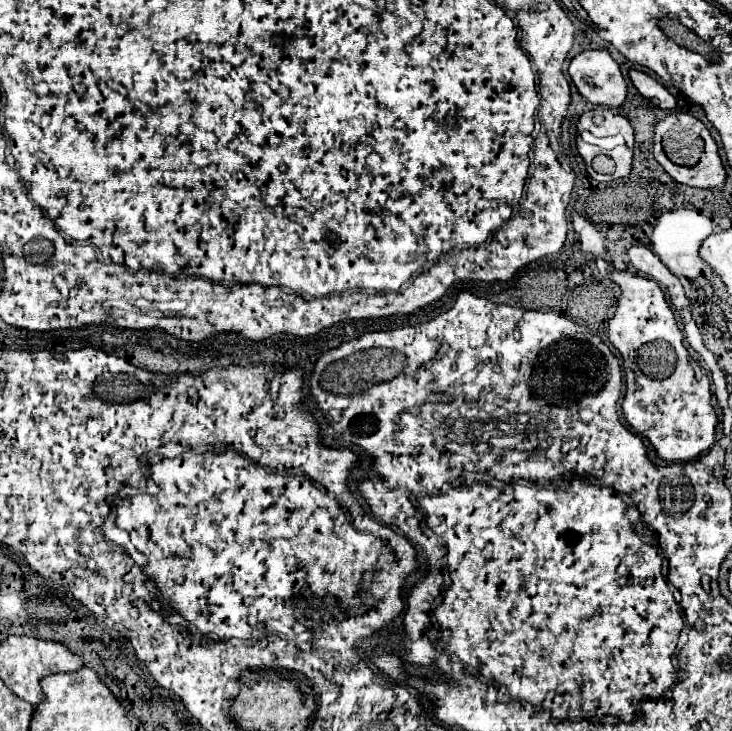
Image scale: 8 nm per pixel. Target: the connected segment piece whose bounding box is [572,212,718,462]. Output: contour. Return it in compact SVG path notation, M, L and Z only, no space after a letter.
M574 212L572 226L578 234L580 250L602 262L608 280L620 286L620 298L614 316L608 320L608 340L622 356L626 394L622 412L636 434L642 434L666 462L688 462L712 448L716 436L716 412L712 408L711 381L698 368L684 346L682 332L654 280L616 270L610 254L604 250L606 230L598 228L586 216Z

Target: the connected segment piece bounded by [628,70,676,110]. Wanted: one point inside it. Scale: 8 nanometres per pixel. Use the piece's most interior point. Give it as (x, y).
(650, 88)

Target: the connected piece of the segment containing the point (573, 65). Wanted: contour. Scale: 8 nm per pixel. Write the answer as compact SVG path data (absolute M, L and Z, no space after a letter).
M584 50L570 62L568 74L578 92L592 104L618 108L626 100L626 82L606 50Z

